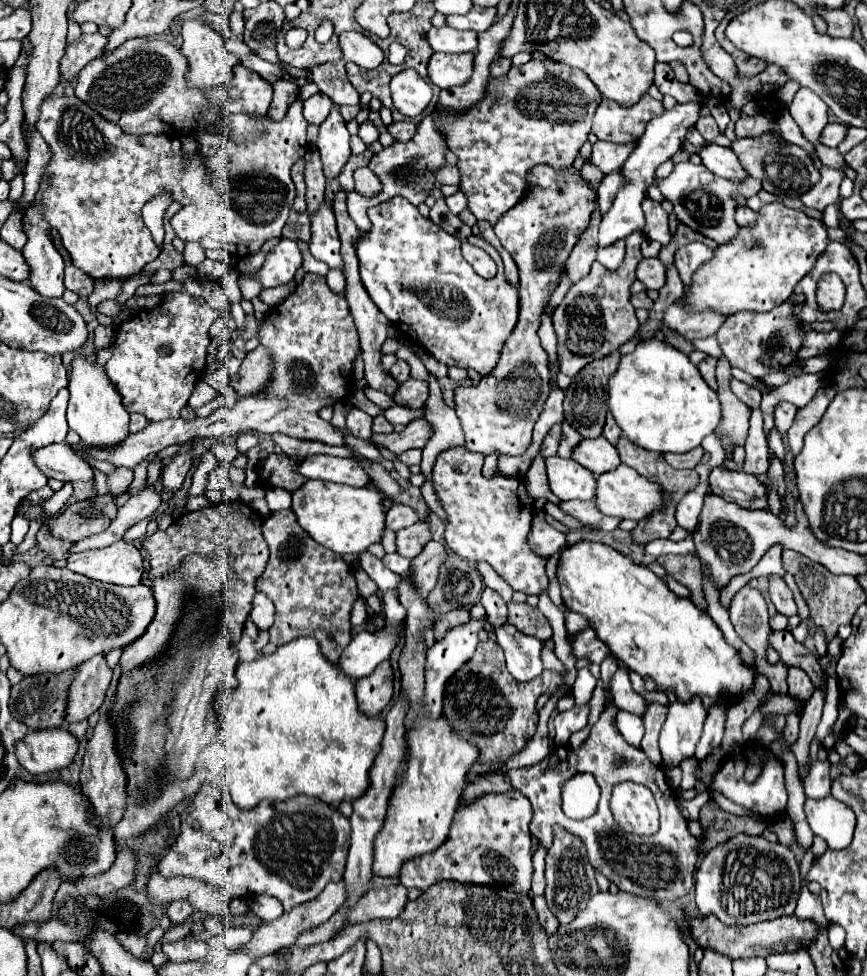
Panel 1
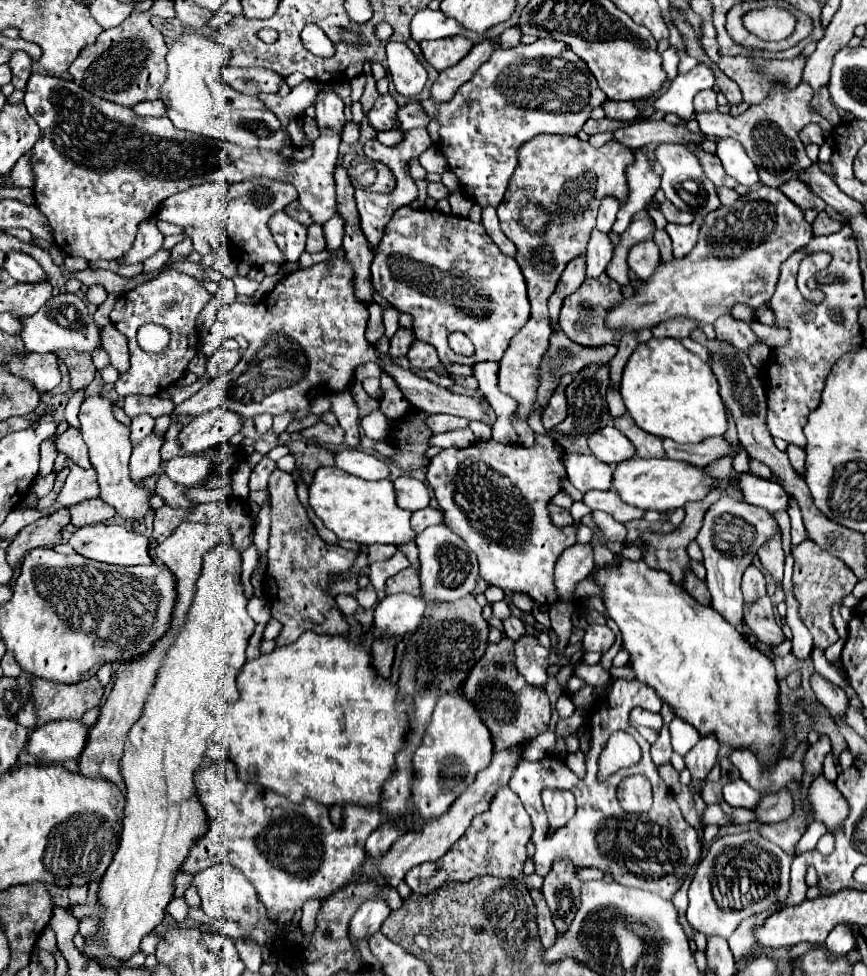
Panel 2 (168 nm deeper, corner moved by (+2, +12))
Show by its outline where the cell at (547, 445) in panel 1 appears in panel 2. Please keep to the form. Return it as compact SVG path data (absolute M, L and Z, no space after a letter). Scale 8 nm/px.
M558 390L558 392L552 396L548 408L546 408L544 414L542 414L542 424L544 424L544 428L550 430L550 428L554 428L556 424L560 424L560 422L566 418L566 410L568 410L568 406L566 406L566 394L564 394L562 390Z

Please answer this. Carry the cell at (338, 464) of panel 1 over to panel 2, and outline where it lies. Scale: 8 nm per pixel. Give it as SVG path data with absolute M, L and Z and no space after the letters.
M342 448L336 452L336 466L364 480L384 480L390 476L390 468L378 456L370 452L360 452L352 448Z

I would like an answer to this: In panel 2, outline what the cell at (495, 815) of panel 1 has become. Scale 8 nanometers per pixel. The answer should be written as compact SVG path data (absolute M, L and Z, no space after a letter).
M500 788L490 804L490 810L476 816L466 834L436 862L424 862L406 874L406 884L416 894L432 894L436 888L448 882L470 882L478 876L496 878L520 878L526 862L526 844L532 836L530 816L520 804L520 798L508 788Z

